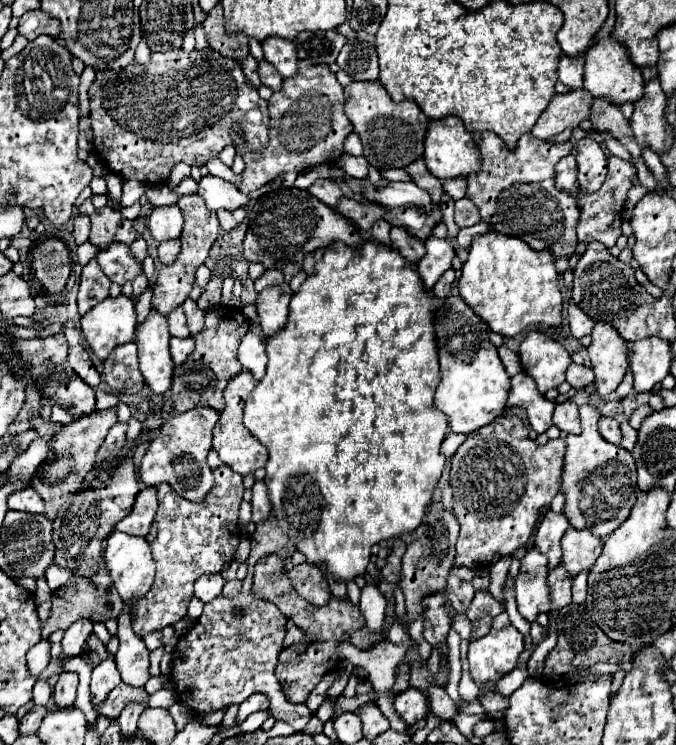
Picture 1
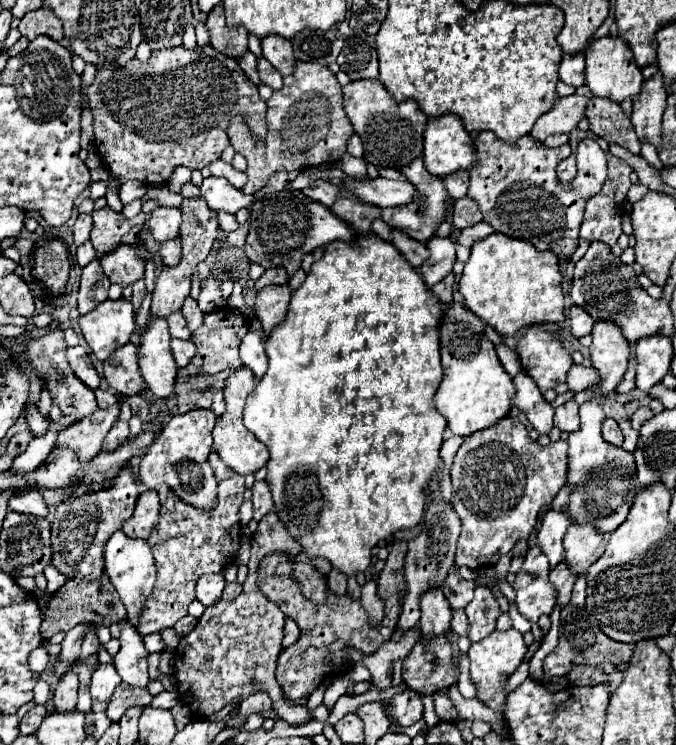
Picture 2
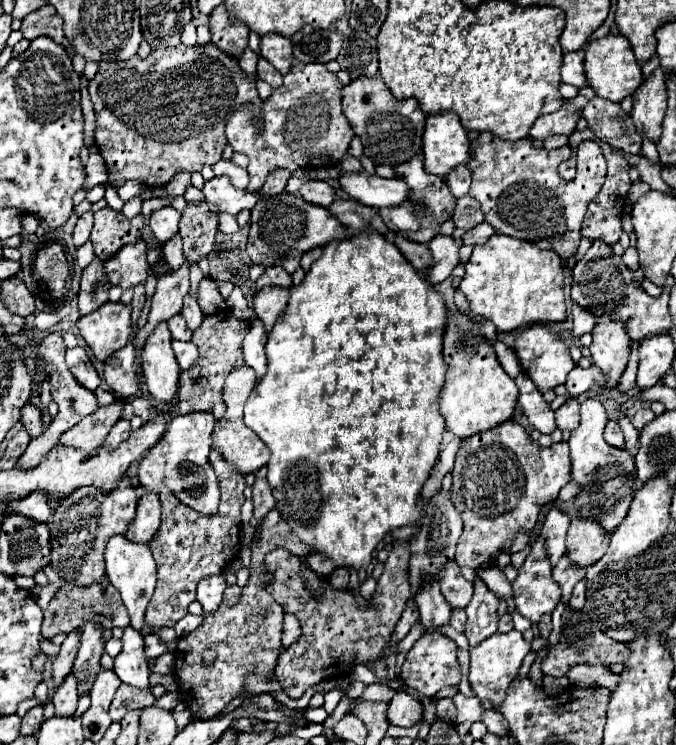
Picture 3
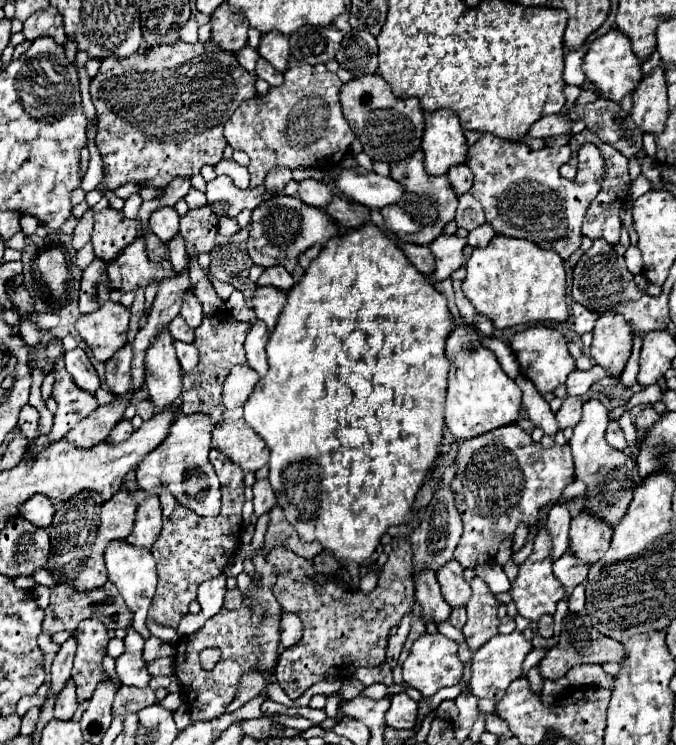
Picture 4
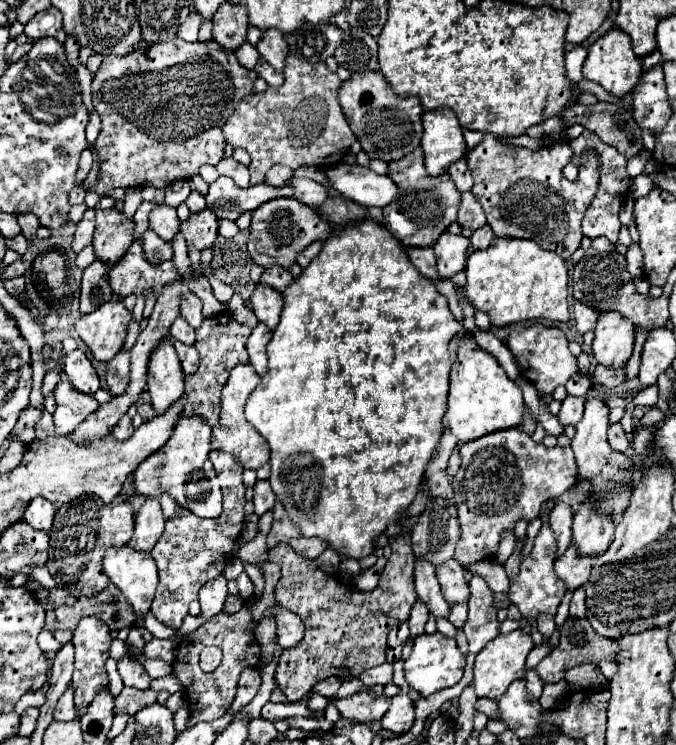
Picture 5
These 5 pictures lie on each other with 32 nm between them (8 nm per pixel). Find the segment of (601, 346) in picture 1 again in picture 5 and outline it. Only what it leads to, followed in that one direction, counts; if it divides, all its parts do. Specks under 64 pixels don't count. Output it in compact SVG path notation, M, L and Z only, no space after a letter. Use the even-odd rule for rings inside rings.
M602 312L592 342L592 354L602 366L620 368L634 350L634 324L620 312Z

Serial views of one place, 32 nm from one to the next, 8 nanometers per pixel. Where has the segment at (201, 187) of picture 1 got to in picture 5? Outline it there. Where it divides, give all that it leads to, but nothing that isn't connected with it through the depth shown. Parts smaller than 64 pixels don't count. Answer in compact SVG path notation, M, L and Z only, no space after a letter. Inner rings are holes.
M220 176L214 184L210 184L210 192L206 196L206 206L216 212L218 218L226 218L236 222L246 210L254 212L260 204L274 198L292 196L292 188L282 186L274 188L268 184L256 184L248 188L240 188L232 182L232 178Z

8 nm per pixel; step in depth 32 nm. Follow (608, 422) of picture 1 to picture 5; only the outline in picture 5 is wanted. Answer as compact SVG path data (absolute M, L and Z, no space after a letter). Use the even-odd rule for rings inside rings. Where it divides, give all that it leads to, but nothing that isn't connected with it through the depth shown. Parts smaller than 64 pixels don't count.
M612 424L610 426L610 430L608 430L608 442L610 442L612 450L616 450L616 452L624 452L626 454L628 448L630 448L630 442L628 442L628 436L626 436L622 424Z

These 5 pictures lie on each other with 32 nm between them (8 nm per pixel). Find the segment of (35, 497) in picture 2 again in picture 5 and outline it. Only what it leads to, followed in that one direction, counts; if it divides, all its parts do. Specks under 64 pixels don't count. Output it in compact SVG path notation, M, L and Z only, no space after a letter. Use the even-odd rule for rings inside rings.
M34 498L32 504L26 508L24 520L38 530L50 530L52 522L54 522L54 514L56 514L56 506L44 498Z

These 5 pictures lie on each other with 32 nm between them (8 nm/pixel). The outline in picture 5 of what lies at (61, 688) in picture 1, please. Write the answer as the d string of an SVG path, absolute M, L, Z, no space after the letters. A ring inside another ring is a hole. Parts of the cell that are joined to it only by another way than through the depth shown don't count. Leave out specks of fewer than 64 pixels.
M68 688L68 690L60 696L60 700L58 700L56 708L54 708L54 720L60 720L60 722L70 722L70 720L74 720L74 718L76 718L74 692L72 692L72 688Z

